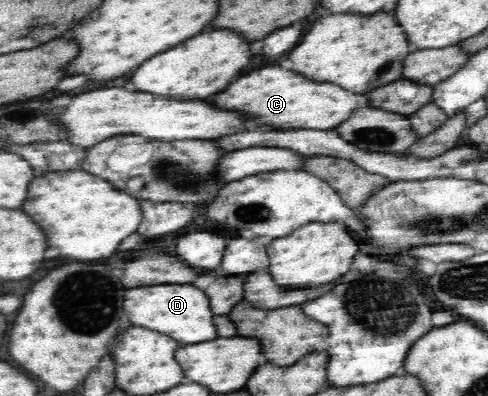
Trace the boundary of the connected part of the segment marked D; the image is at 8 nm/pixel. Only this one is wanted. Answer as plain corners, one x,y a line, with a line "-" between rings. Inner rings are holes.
149,285
135,287
125,293
123,303
125,315
133,325
165,333
179,343
201,343
217,337
217,327
213,323
213,311
205,293
193,285

